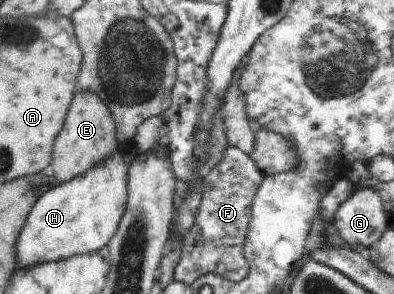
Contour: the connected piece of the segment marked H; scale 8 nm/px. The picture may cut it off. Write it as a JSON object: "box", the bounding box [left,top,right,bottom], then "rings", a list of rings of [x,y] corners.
{"box":[17,151,132,267],"rings":[[[116,151],[109,159],[96,164],[84,175],[67,182],[53,181],[49,187],[41,190],[17,241],[18,267],[55,262],[73,255],[104,252],[106,243],[117,233],[120,217],[125,215],[126,183],[129,183],[129,175],[126,175],[126,171],[129,171],[128,163],[132,163],[132,157]]]}

